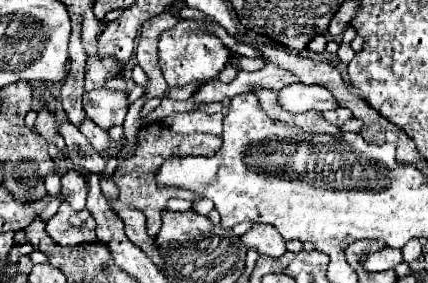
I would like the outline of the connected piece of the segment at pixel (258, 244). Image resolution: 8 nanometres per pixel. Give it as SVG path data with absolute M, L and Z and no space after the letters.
M254 224L240 240L258 254L270 258L280 258L286 252L286 242L278 236L276 228L270 228L268 224Z

